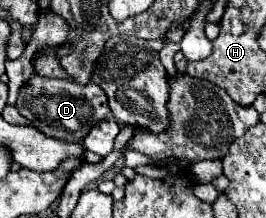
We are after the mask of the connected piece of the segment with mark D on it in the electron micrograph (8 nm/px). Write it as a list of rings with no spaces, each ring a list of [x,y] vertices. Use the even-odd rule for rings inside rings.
[[[32,76],[20,88],[16,108],[40,132],[44,132],[52,138],[70,140],[70,142],[80,142],[84,138],[84,134],[88,134],[88,130],[92,126],[96,126],[96,122],[104,120],[110,114],[108,98],[106,98],[104,90],[100,90],[100,86],[96,86],[96,84],[82,86],[76,82],[42,78],[42,76]]]

